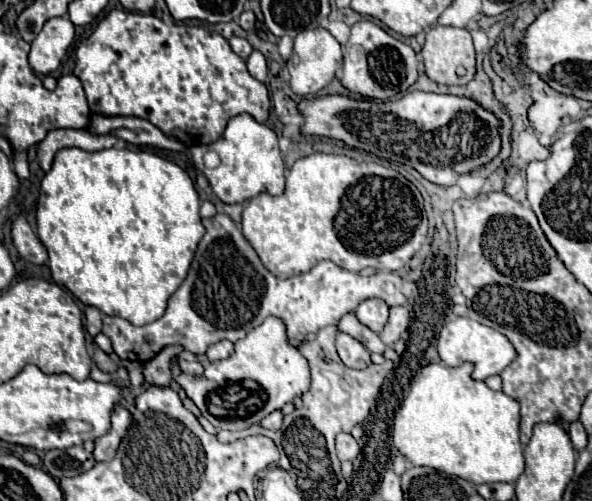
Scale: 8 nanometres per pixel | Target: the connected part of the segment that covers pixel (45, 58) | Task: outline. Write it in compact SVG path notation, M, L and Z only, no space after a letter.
M66 16L48 20L42 32L32 42L32 50L28 56L32 70L38 76L54 72L60 66L72 40L74 40L74 24Z

